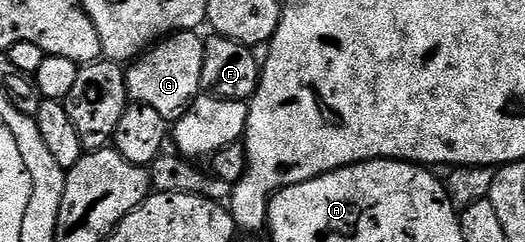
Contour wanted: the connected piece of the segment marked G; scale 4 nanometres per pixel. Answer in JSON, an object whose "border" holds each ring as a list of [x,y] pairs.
{"border":[[[177,31],[175,35],[170,35],[166,39],[161,39],[159,43],[148,48],[139,59],[135,60],[125,70],[126,89],[128,98],[132,103],[150,105],[150,109],[164,118],[165,123],[172,125],[177,119],[183,117],[187,110],[194,105],[194,101],[202,92],[202,61],[204,60],[204,39],[196,31]]]}

